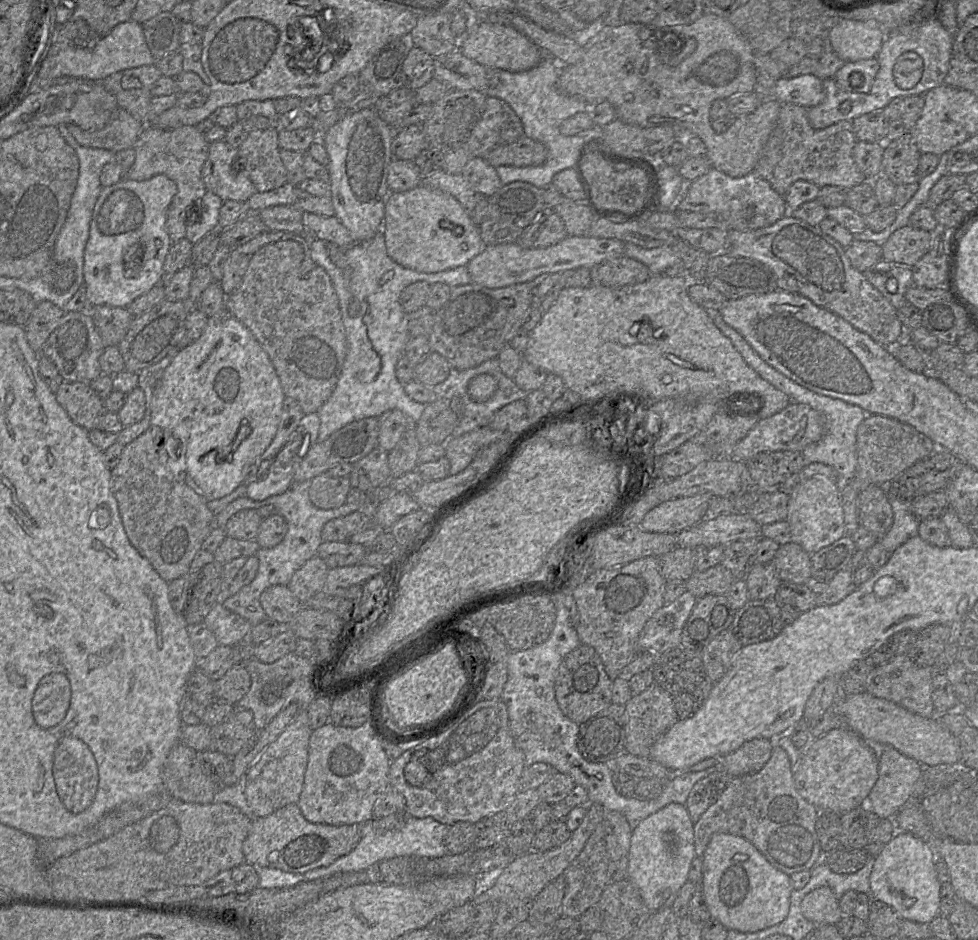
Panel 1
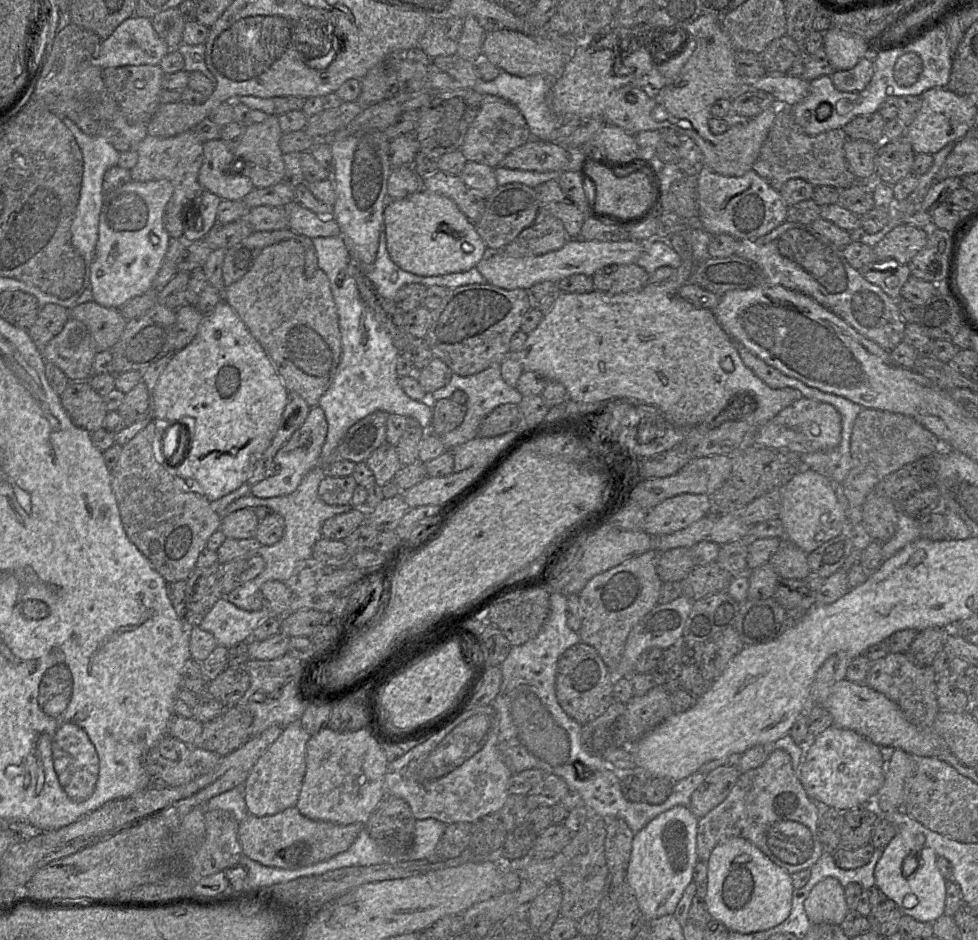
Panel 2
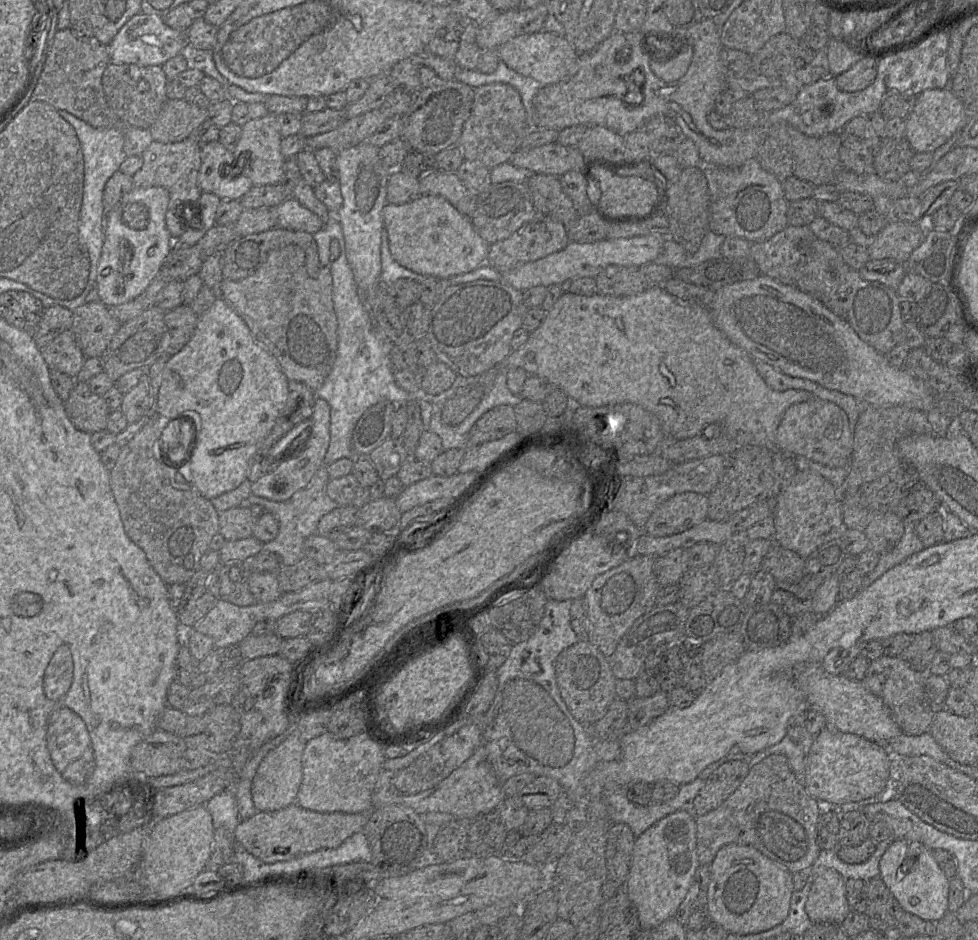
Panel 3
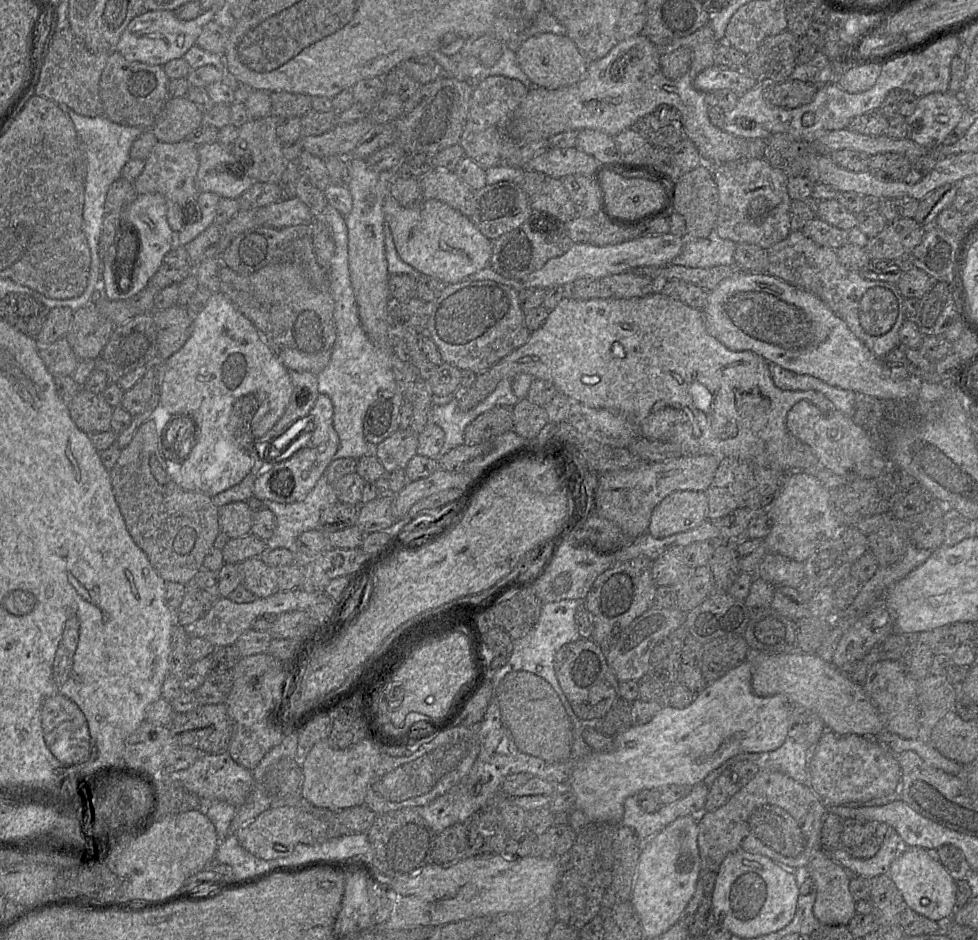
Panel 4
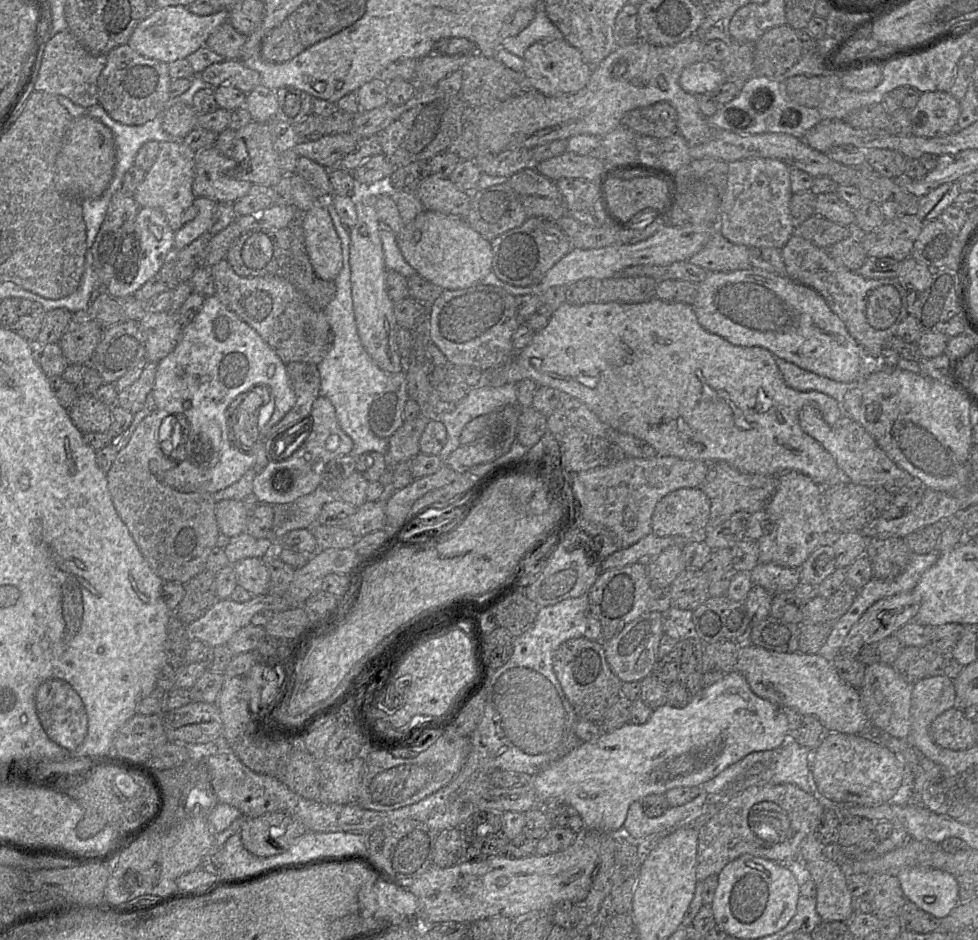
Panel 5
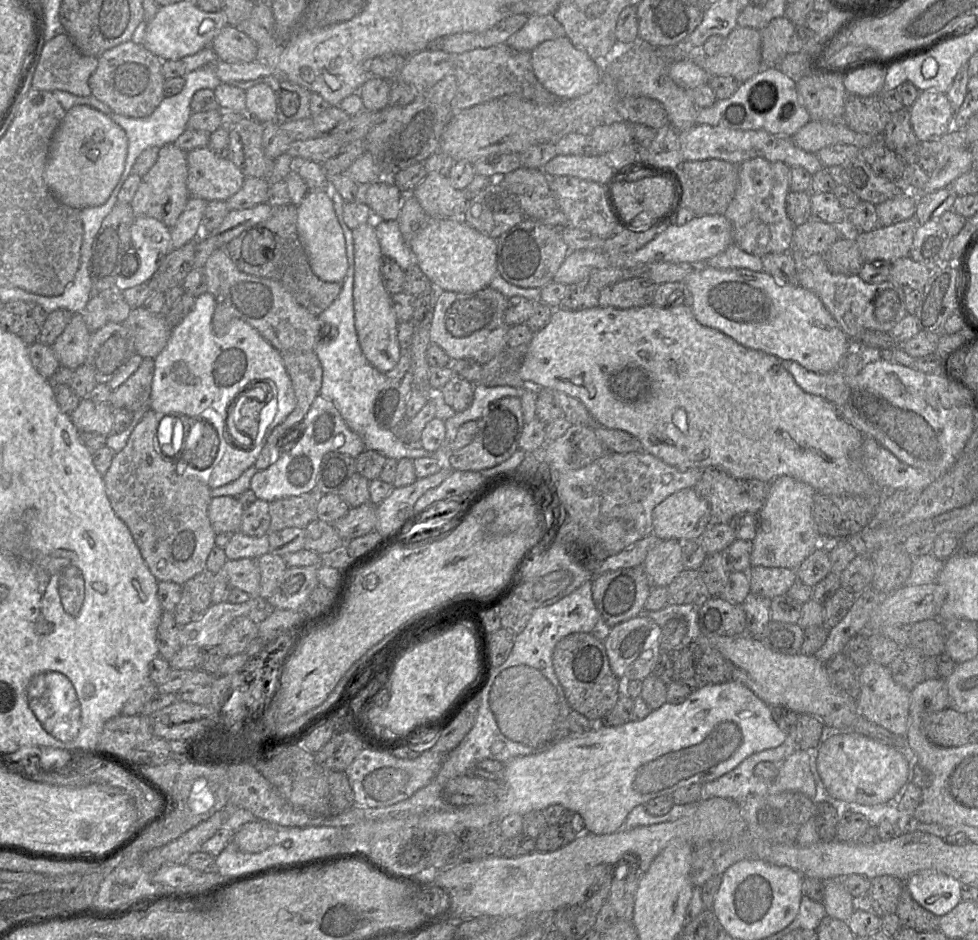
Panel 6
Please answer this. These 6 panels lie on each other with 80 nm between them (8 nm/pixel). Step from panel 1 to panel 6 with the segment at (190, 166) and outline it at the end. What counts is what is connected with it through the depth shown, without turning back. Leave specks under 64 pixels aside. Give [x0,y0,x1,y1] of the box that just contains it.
[130,143,190,228]

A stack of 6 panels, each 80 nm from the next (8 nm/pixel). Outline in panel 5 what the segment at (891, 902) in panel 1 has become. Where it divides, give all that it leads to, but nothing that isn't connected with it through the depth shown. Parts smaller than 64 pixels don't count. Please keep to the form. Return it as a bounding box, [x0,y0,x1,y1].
[897,868,959,919]

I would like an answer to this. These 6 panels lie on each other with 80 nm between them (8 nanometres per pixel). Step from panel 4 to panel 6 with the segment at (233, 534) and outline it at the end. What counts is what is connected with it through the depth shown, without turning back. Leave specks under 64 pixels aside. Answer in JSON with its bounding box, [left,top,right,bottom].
[208,496,244,534]

